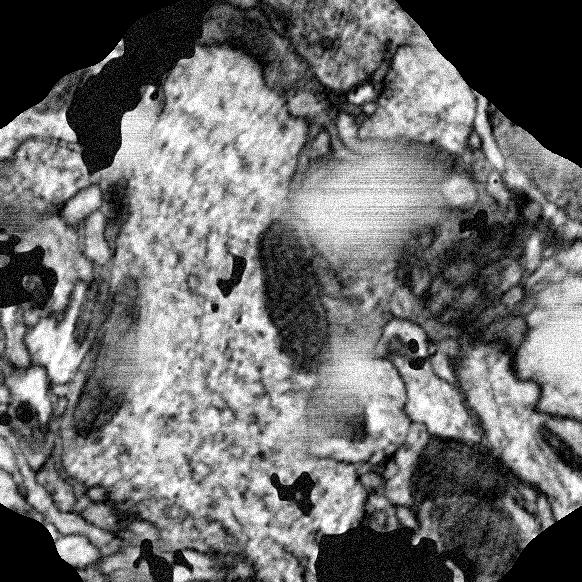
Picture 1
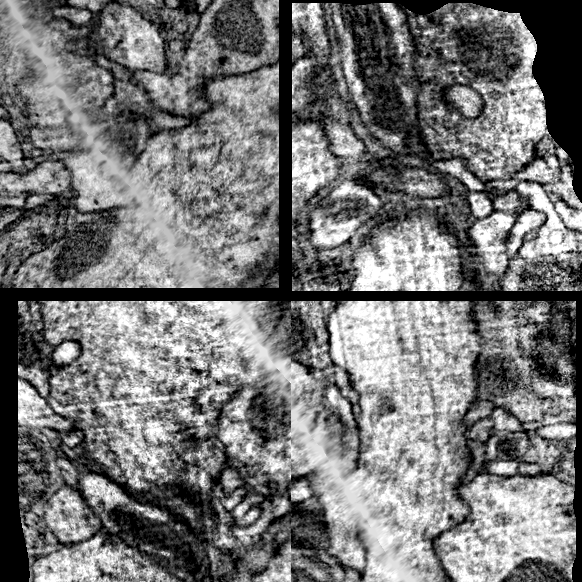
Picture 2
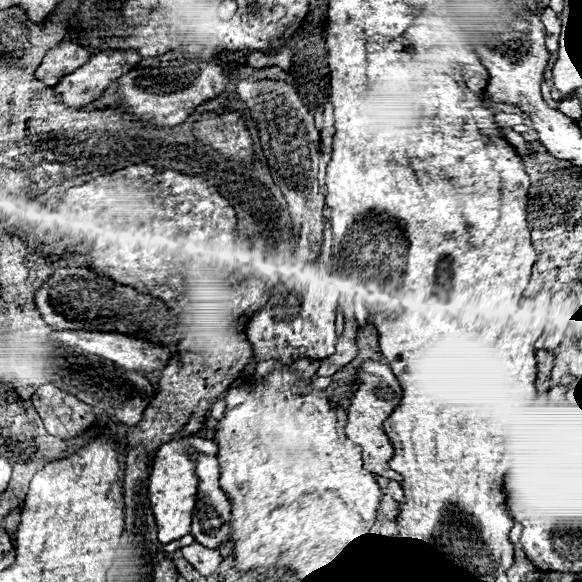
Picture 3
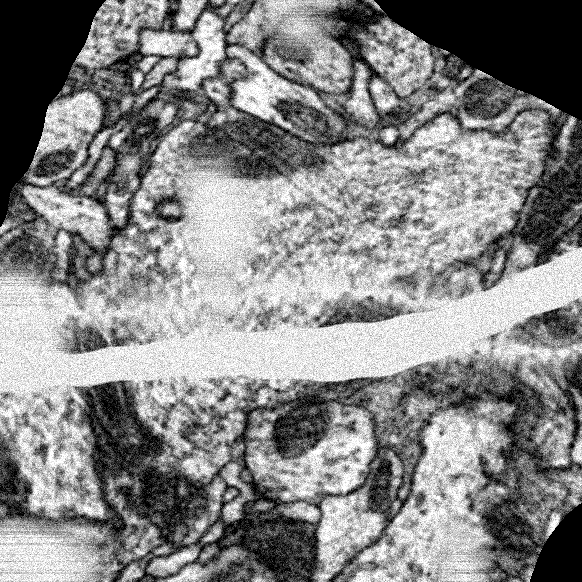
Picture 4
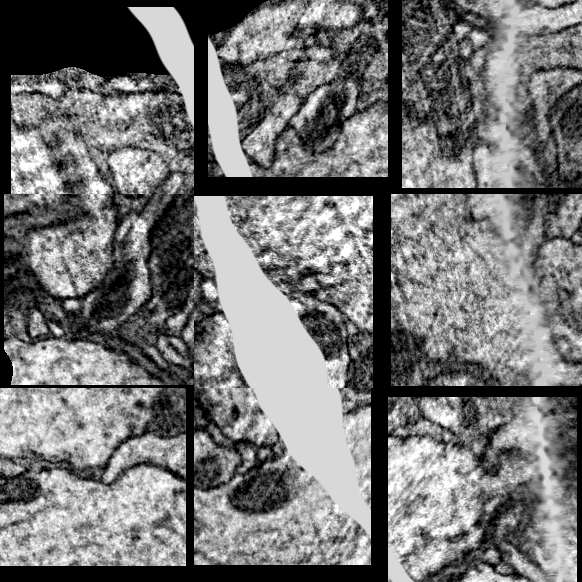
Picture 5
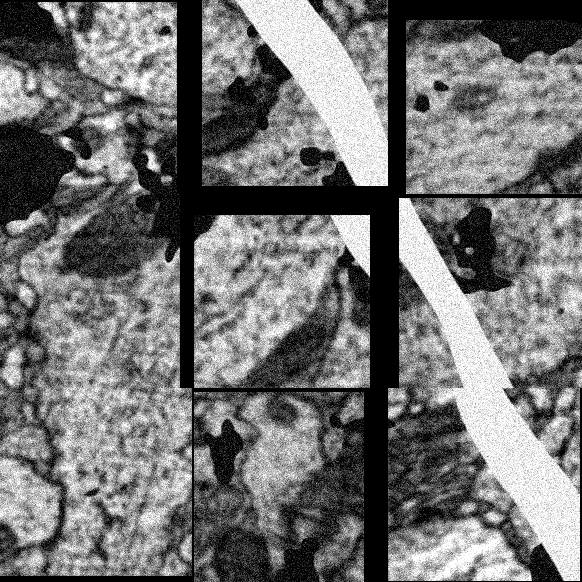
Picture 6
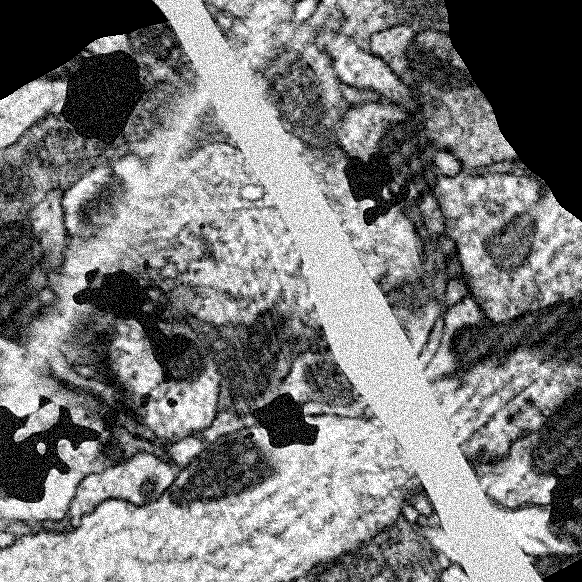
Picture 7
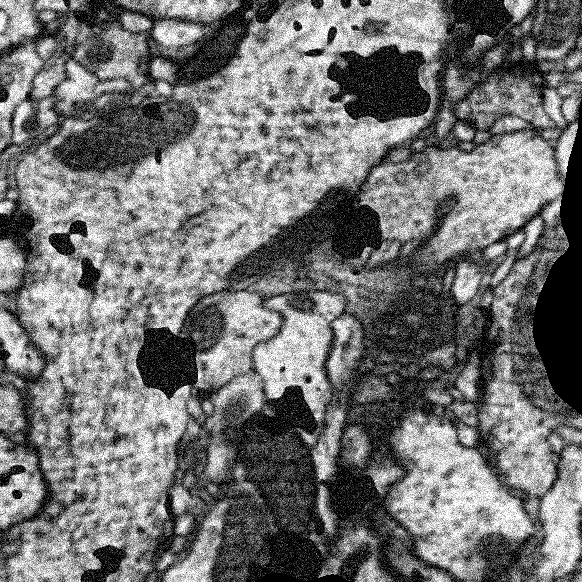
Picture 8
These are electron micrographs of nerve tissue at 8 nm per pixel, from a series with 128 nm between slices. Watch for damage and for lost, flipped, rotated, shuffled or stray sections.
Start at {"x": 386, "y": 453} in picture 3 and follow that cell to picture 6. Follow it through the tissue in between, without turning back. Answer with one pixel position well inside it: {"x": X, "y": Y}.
{"x": 277, "y": 473}

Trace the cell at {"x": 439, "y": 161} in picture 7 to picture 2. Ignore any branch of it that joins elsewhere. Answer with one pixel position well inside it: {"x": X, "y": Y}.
{"x": 125, "y": 37}

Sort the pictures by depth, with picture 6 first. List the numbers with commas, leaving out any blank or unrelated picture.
6, 8, 1, 4, 2, 5, 7, 3

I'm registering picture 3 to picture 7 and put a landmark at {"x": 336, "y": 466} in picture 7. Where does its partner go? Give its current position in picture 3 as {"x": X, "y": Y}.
{"x": 395, "y": 177}

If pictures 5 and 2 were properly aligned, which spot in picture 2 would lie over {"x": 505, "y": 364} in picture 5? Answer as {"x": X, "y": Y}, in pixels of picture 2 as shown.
{"x": 268, "y": 171}

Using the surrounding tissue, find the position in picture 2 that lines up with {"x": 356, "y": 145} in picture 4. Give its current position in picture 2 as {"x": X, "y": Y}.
{"x": 145, "y": 140}

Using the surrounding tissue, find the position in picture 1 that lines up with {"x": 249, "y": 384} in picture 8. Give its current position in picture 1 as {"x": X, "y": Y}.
{"x": 412, "y": 436}

